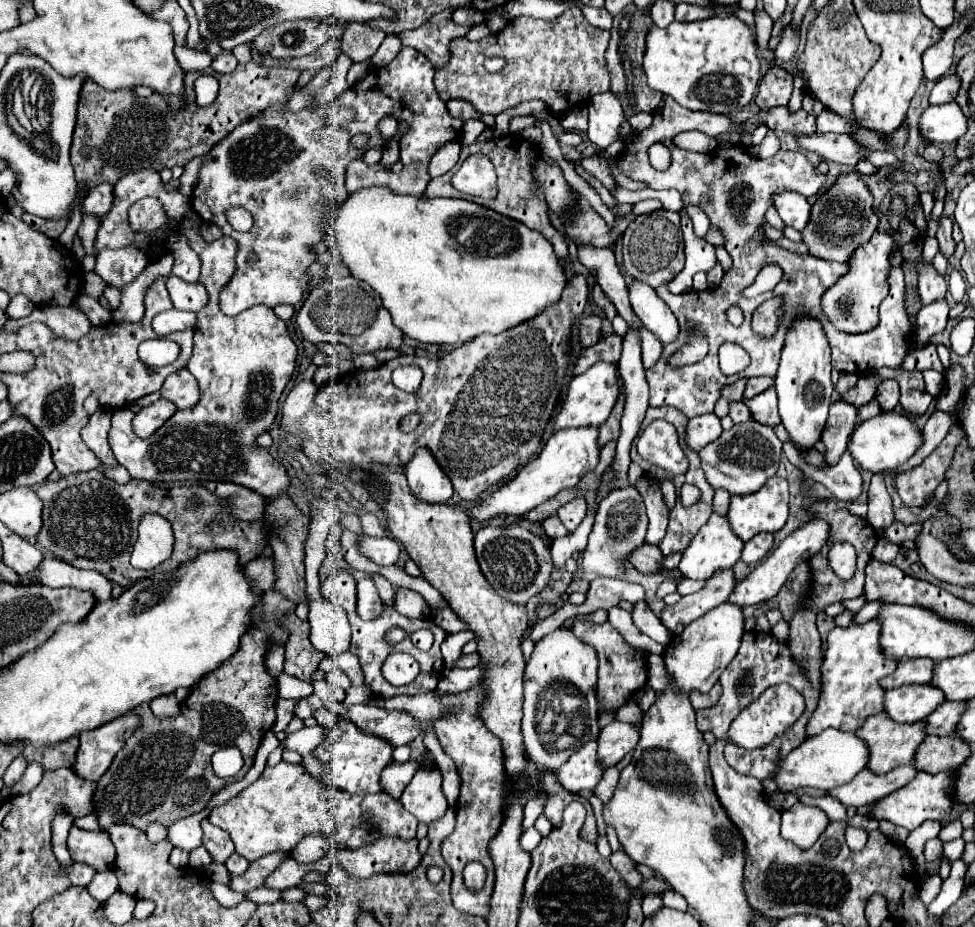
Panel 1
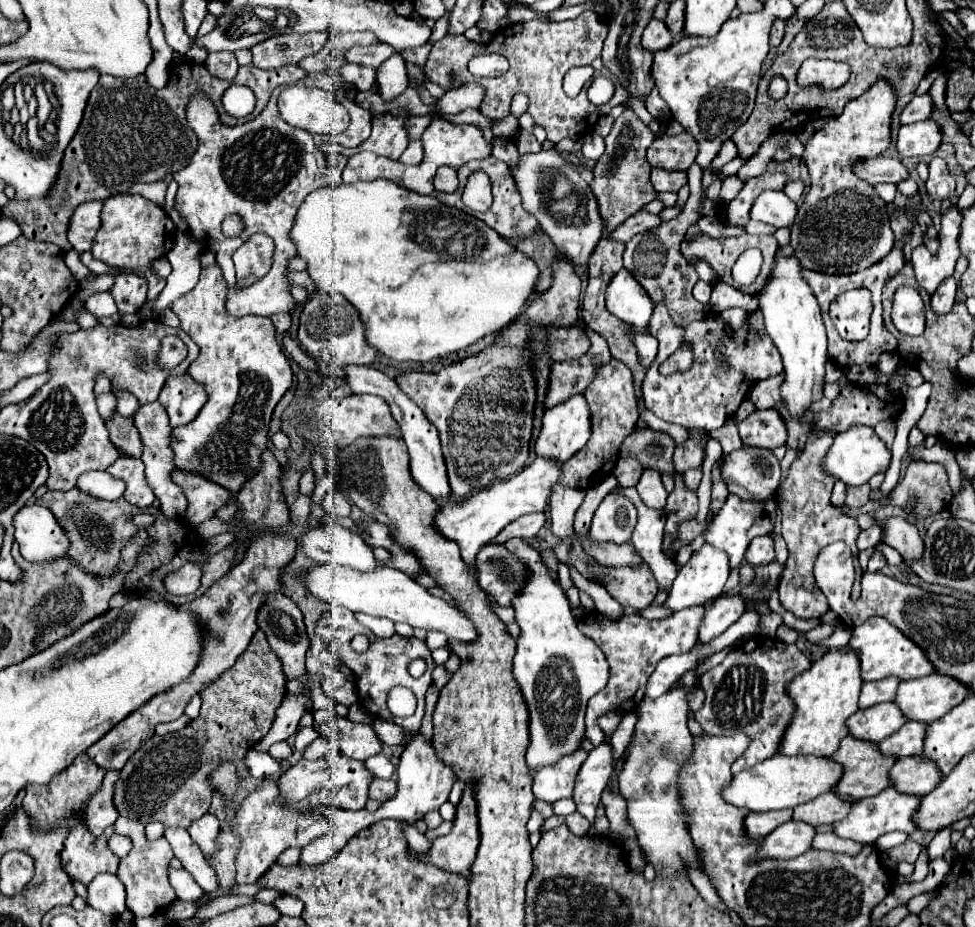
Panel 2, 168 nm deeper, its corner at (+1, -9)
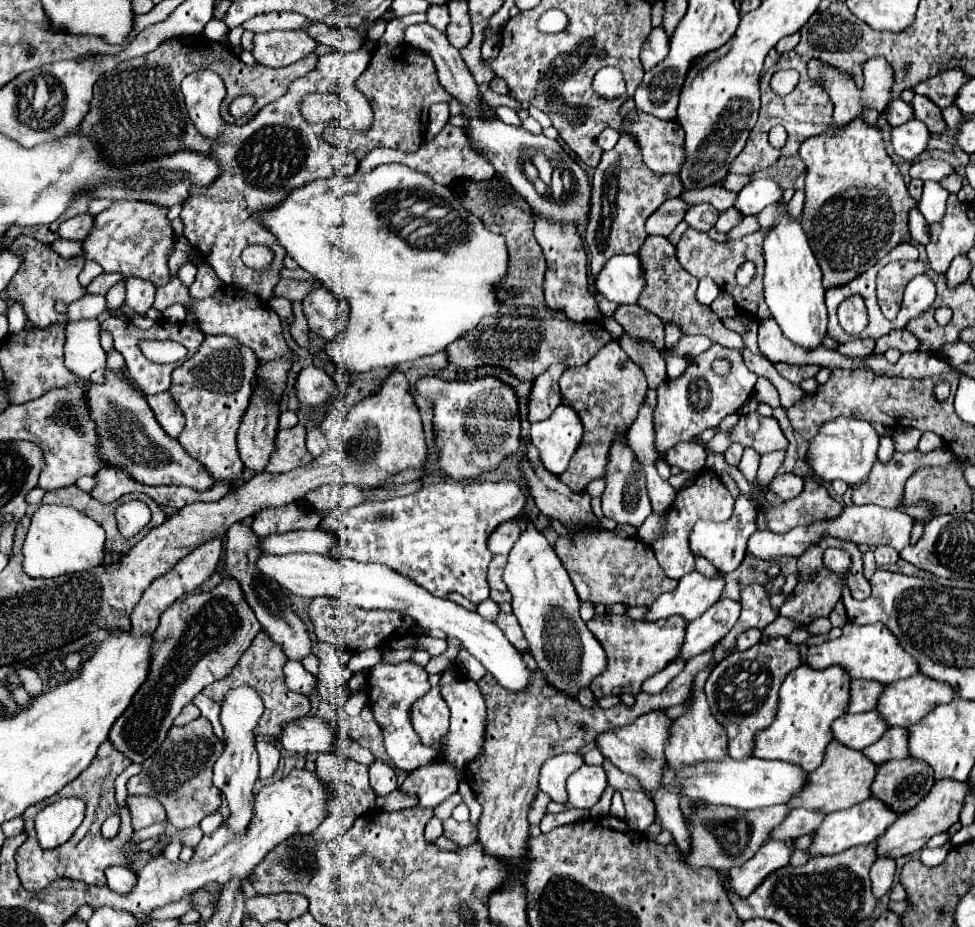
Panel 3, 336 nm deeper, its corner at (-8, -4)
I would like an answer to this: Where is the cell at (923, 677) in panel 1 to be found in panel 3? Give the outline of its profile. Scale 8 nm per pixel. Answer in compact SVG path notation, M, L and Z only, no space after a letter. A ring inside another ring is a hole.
M853 680L851 682L851 704L849 714L853 712L869 712L879 704L879 694L883 694L887 686L877 680Z

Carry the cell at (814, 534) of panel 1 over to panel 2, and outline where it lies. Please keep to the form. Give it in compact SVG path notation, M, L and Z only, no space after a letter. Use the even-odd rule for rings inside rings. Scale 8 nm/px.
M722 595L714 605L706 605L702 625L698 629L698 641L708 643L716 635L724 633L746 611L746 599L742 595Z

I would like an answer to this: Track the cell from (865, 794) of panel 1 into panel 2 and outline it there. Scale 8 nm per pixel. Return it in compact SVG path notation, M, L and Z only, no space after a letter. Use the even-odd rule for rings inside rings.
M824 793L822 797L816 797L814 801L808 801L804 805L794 807L794 821L804 821L812 827L824 825L824 823L836 823L842 821L842 817L848 815L852 803L846 803L844 799L838 799L834 793Z

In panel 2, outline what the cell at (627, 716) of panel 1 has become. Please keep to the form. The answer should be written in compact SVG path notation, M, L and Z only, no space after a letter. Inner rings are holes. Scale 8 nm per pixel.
M606 713L606 715L598 717L598 725L604 729L606 735L612 735L614 729L618 727L618 723L620 723L620 715L618 713Z

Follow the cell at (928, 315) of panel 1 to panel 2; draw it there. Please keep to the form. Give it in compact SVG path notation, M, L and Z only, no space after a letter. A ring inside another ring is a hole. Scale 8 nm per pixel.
M948 277L946 281L942 281L942 285L932 293L932 309L938 315L944 315L952 309L954 299L956 299L956 289L958 289L958 281L954 277Z

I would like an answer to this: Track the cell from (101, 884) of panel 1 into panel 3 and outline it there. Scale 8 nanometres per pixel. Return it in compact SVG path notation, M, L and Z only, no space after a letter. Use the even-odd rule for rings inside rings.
M111 866L105 870L105 876L107 876L107 886L121 896L127 896L137 884L135 872L131 872L131 868L127 866Z

